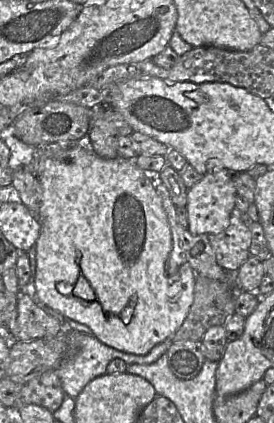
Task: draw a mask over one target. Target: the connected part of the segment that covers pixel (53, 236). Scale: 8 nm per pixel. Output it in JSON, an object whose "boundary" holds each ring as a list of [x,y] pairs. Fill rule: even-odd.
{"boundary":[[[75,146],[70,158],[54,163],[39,180],[43,189],[38,215],[41,231],[34,247],[27,251],[32,273],[32,280],[26,284],[27,295],[88,326],[105,345],[135,355],[148,354],[184,322],[194,300],[197,278],[188,263],[174,274],[167,272],[172,234],[152,178],[129,159],[105,159],[91,148]]]}

